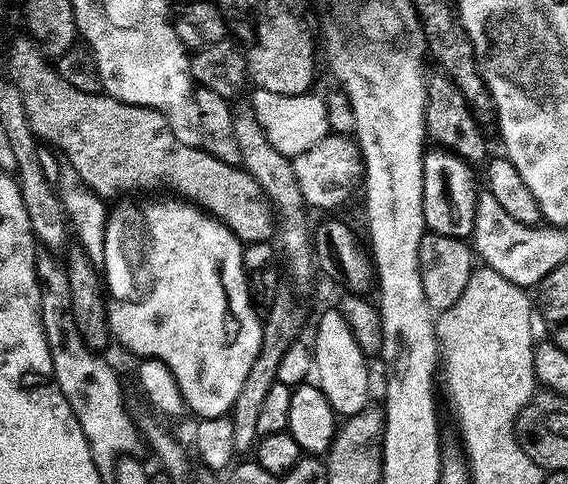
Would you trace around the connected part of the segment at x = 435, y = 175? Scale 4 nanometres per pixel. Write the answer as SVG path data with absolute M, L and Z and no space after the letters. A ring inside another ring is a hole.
M441 147L427 152L426 158L422 161L422 178L424 179L422 210L429 232L463 239L471 236L476 200L473 172L475 173L475 170L454 152Z

